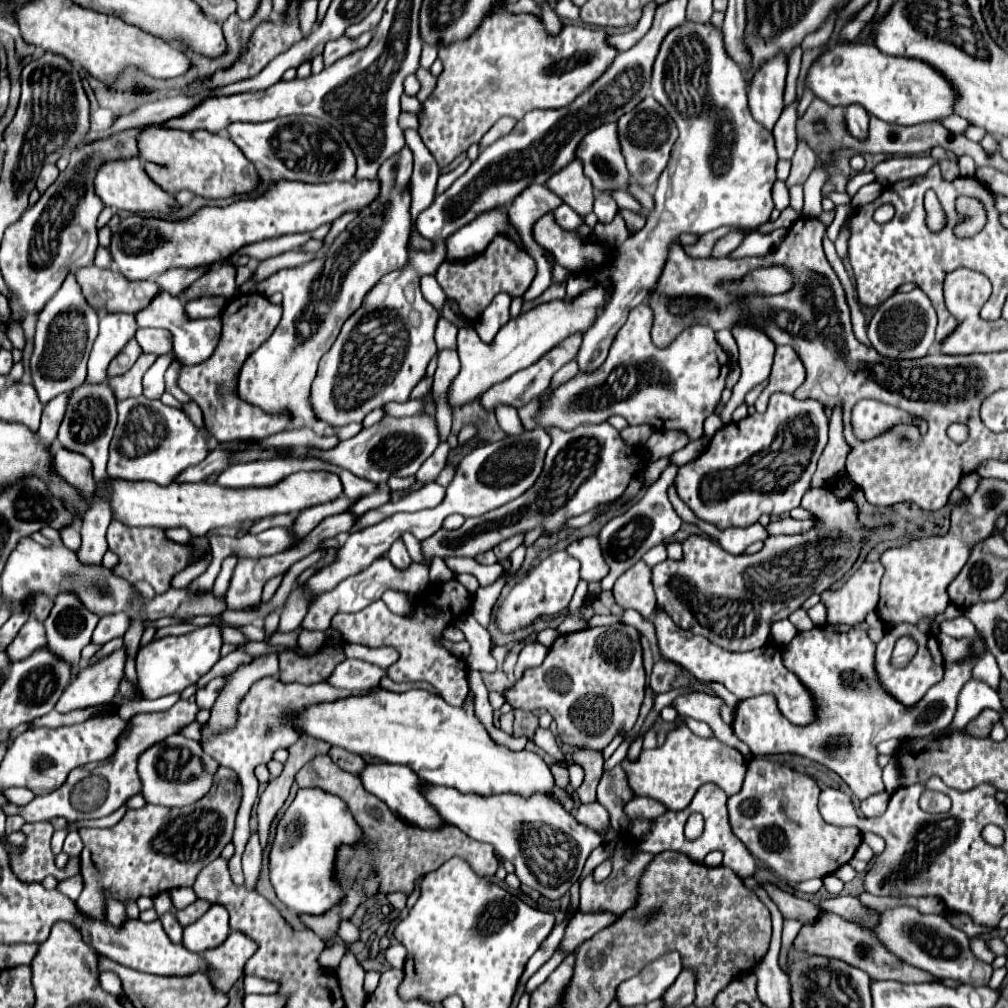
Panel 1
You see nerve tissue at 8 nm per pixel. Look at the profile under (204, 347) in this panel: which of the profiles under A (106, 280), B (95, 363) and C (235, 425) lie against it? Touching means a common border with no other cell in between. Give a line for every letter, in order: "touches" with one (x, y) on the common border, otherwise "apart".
A: touches (149, 304)
B: touches (136, 321)
C: touches (216, 347)

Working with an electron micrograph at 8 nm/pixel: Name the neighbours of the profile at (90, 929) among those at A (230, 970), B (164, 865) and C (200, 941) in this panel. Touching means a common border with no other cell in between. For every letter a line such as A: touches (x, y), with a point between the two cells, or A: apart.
A: touches (204, 961)
B: touches (90, 918)
C: touches (189, 949)

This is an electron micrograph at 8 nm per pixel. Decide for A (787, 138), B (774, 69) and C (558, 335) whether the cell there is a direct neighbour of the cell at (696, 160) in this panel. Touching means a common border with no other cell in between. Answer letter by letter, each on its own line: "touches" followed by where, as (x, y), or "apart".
A: touches (774, 145)
B: touches (751, 112)
C: touches (591, 324)

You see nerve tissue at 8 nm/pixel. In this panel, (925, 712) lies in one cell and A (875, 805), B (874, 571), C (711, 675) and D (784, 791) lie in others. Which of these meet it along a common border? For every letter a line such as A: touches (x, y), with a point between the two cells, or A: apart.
A: touches (872, 795)
B: touches (842, 623)
C: touches (776, 699)
D: touches (762, 756)

